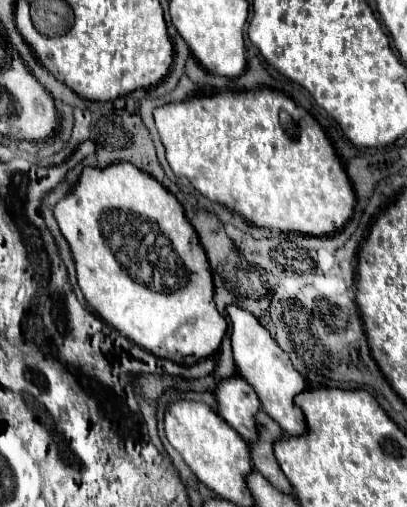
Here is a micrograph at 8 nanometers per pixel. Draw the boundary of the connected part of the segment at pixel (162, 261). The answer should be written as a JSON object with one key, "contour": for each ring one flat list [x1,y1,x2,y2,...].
{"contour":[[115,163,105,169,87,167,81,175,81,183,55,205,55,217,71,245,79,287,91,309,105,323,139,347,177,365,193,365,219,351,227,323,213,301,215,287,205,249,195,235,193,251,193,225,185,217,177,197,155,177,131,163]]}

